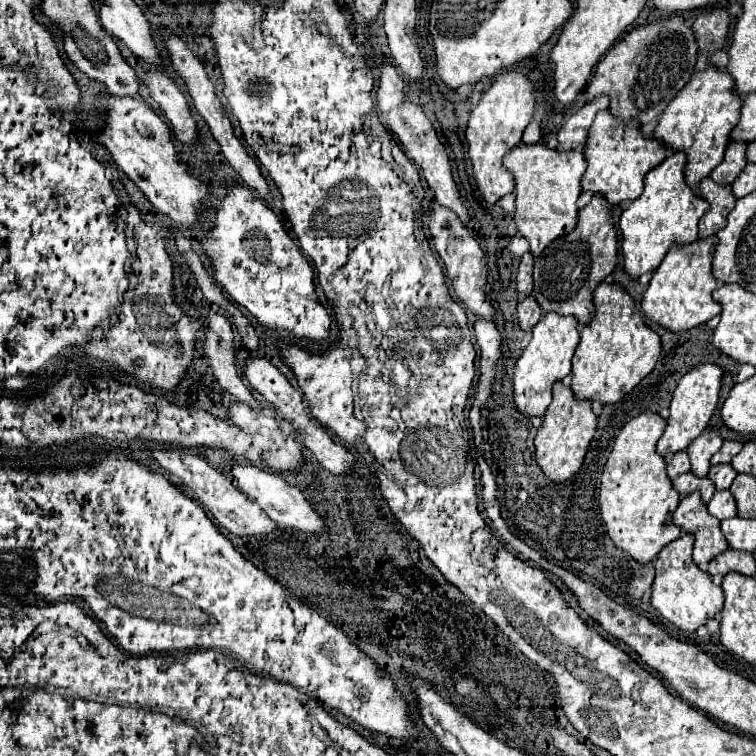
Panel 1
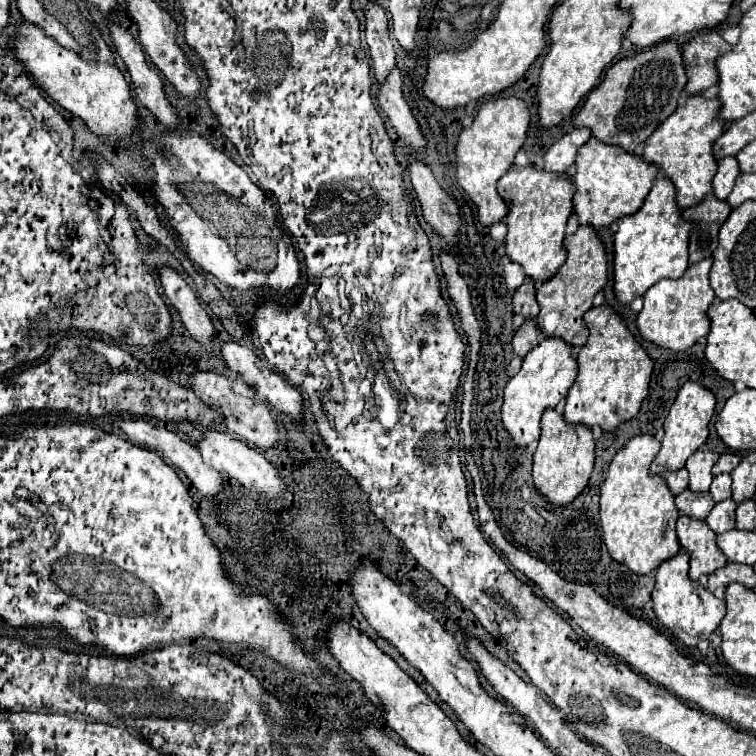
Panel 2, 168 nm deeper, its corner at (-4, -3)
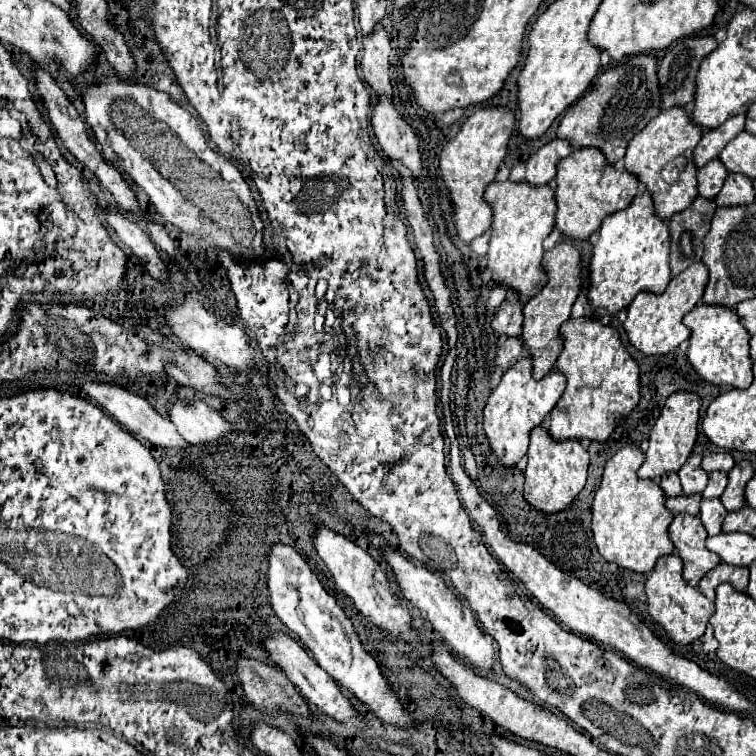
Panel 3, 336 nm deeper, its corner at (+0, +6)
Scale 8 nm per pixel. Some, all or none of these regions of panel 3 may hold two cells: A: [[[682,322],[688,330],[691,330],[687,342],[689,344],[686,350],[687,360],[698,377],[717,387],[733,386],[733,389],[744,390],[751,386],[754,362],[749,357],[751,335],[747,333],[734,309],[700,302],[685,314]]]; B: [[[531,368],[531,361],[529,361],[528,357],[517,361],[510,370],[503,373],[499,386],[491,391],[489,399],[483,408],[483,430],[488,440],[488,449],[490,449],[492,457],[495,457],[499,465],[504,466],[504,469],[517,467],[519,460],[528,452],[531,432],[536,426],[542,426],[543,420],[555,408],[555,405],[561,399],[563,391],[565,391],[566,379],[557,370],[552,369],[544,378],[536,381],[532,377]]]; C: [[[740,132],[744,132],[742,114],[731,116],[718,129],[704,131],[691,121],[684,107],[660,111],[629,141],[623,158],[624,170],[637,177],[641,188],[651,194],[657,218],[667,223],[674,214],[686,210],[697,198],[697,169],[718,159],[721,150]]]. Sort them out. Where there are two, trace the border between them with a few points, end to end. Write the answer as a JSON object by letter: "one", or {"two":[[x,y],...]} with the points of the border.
{"A":"one","B":"one","C":{"two":[[704,131],[693,150],[693,163],[698,168]]}}

